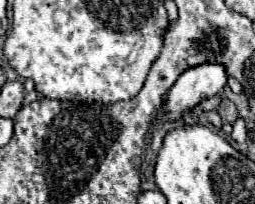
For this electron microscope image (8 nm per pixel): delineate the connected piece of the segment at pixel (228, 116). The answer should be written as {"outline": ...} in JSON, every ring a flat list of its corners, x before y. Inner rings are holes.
{"outline":[[223,99,223,101,221,101,221,105,219,105,217,113,221,115,223,123,231,123,231,125,233,125,233,123,239,119,239,113,237,113,235,105,233,105,231,101,227,101,227,99]]}

